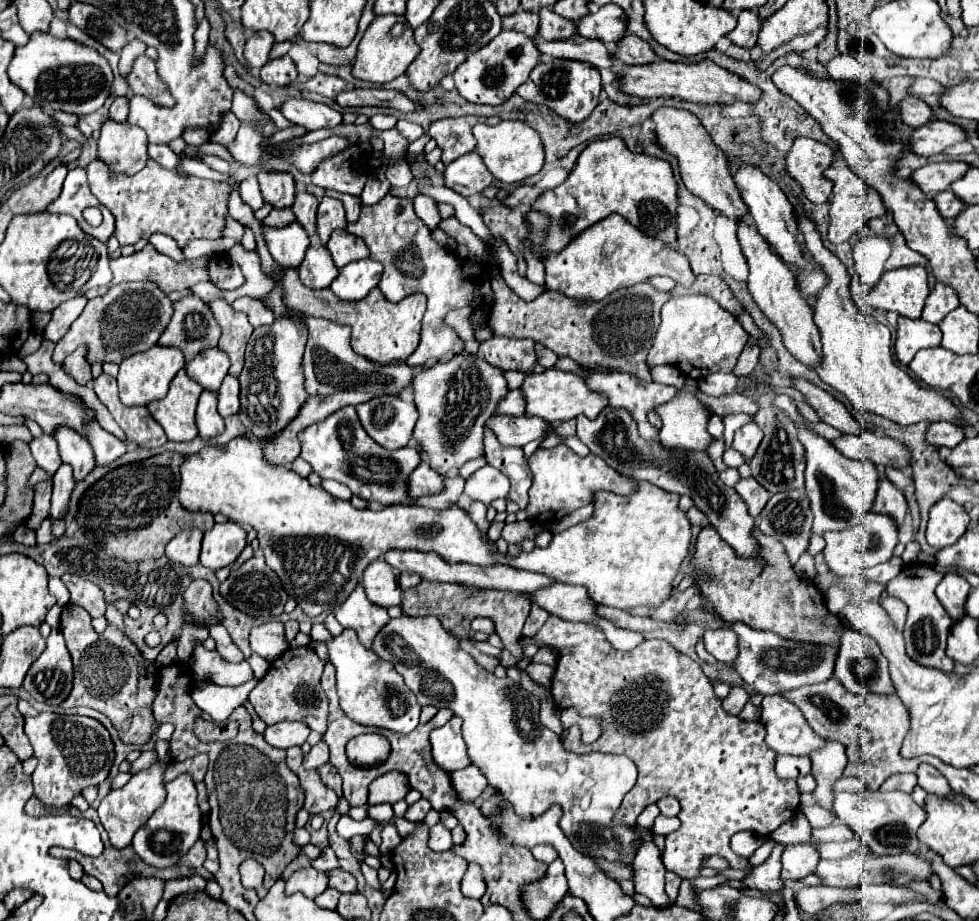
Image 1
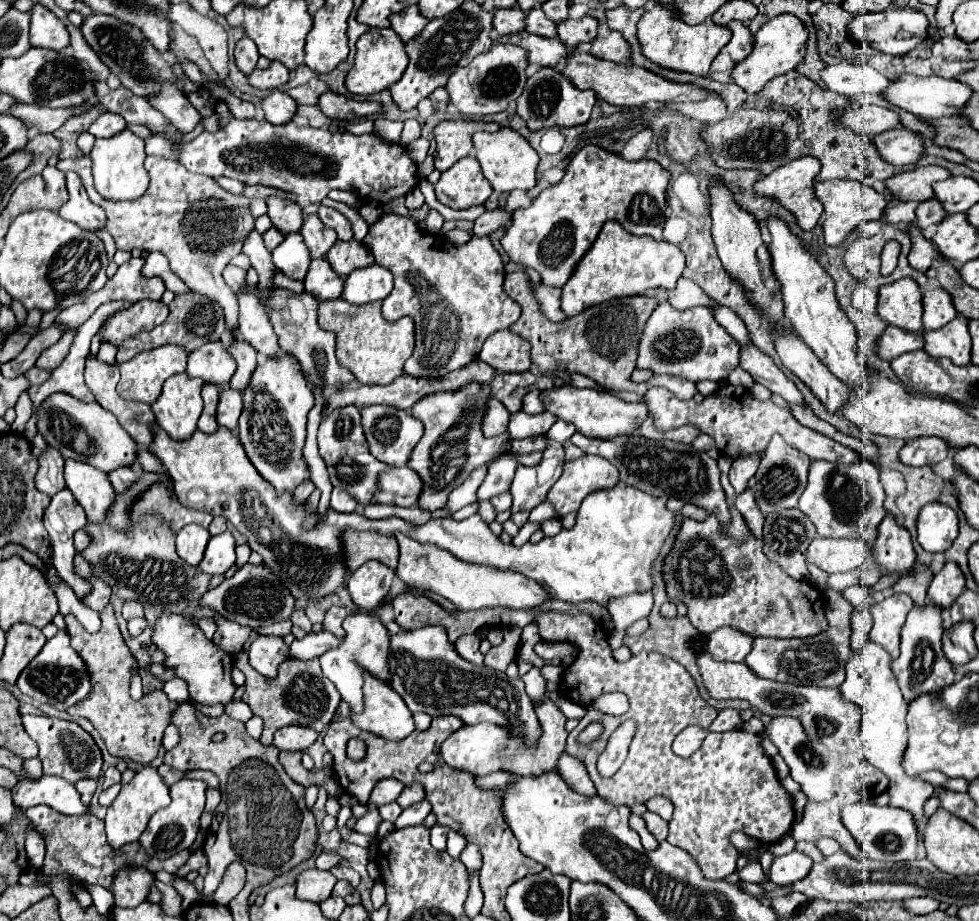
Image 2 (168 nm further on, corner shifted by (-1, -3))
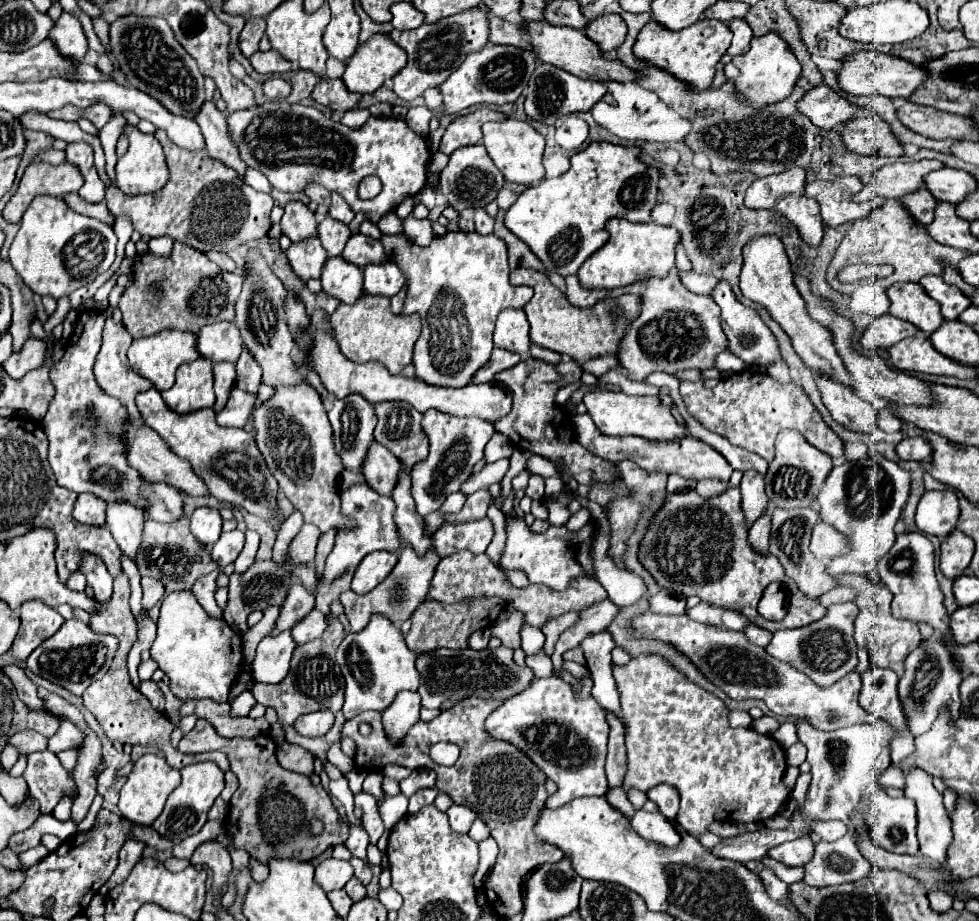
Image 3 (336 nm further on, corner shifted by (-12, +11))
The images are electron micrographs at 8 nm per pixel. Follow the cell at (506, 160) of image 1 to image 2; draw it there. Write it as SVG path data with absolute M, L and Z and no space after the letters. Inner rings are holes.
M501 128L495 134L477 132L473 134L473 144L475 144L475 158L479 160L483 176L489 180L493 190L509 194L511 190L517 190L517 188L531 190L535 186L535 170L539 164L539 156L519 132L511 128Z

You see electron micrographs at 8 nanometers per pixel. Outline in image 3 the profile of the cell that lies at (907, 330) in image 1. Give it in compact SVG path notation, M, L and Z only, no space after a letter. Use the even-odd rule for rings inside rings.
M884 314L880 318L874 318L866 326L860 342L864 348L876 350L876 348L890 348L892 344L898 344L900 340L916 334L918 334L918 328L914 328L914 324L908 324L892 314Z

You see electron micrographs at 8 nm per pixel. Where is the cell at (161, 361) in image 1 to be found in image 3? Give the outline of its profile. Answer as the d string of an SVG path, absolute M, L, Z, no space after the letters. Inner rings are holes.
M164 330L164 332L158 332L154 336L134 340L132 346L130 346L130 350L128 350L130 368L136 374L148 378L160 392L172 388L172 384L174 384L174 372L176 372L176 368L180 364L192 362L198 356L200 354L198 354L198 348L196 348L196 336L192 332L180 332L180 330Z

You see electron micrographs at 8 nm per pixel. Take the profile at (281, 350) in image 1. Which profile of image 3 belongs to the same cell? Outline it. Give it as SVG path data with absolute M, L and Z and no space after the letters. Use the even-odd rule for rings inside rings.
M310 382L294 386L276 386L274 394L254 410L256 444L262 452L272 476L278 480L284 496L304 514L304 522L312 522L326 532L330 528L346 528L348 520L340 516L338 476L344 466L332 444L332 428L320 394Z

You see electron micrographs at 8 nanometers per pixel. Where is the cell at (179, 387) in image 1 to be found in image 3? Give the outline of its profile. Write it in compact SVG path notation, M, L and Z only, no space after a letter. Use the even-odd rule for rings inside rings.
M202 356L194 362L186 362L176 370L176 384L162 392L168 408L180 414L196 412L200 408L214 406L212 362Z

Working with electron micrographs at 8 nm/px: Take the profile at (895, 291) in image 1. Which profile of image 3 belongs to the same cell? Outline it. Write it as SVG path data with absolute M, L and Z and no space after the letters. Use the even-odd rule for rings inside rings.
M896 282L886 290L892 306L890 314L898 316L922 332L934 332L942 322L940 306L920 288L918 282Z

